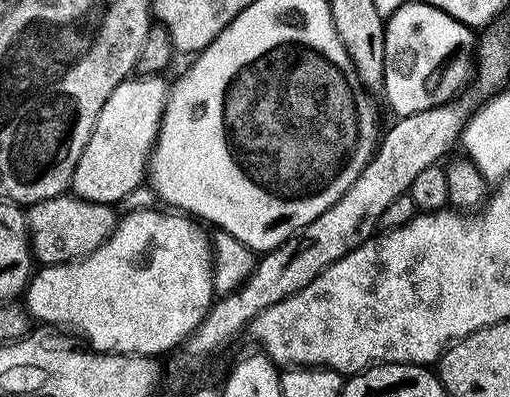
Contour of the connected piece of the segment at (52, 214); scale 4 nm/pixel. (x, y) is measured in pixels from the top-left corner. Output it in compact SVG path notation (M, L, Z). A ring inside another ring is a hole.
M66 193L28 204L25 219L29 222L29 246L33 248L34 260L50 267L60 263L76 263L99 249L99 245L106 243L117 227L119 215L110 204L87 201Z

